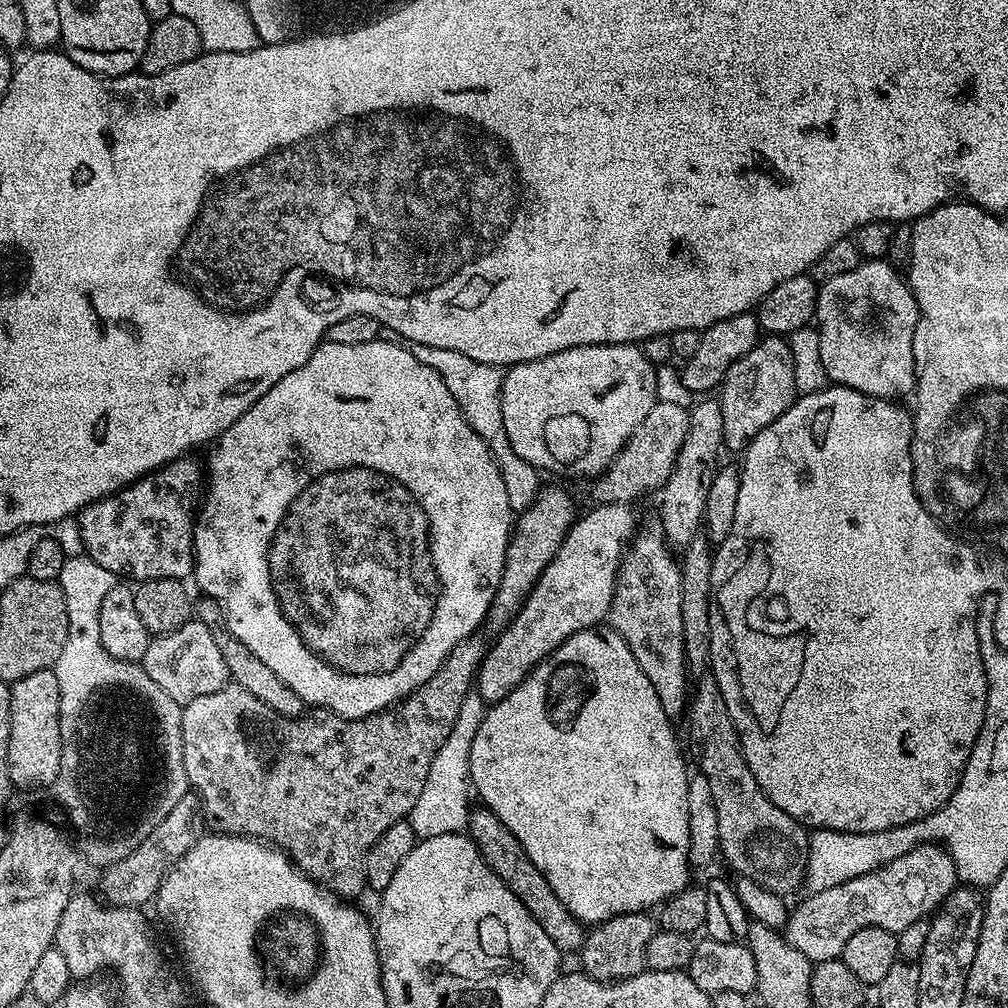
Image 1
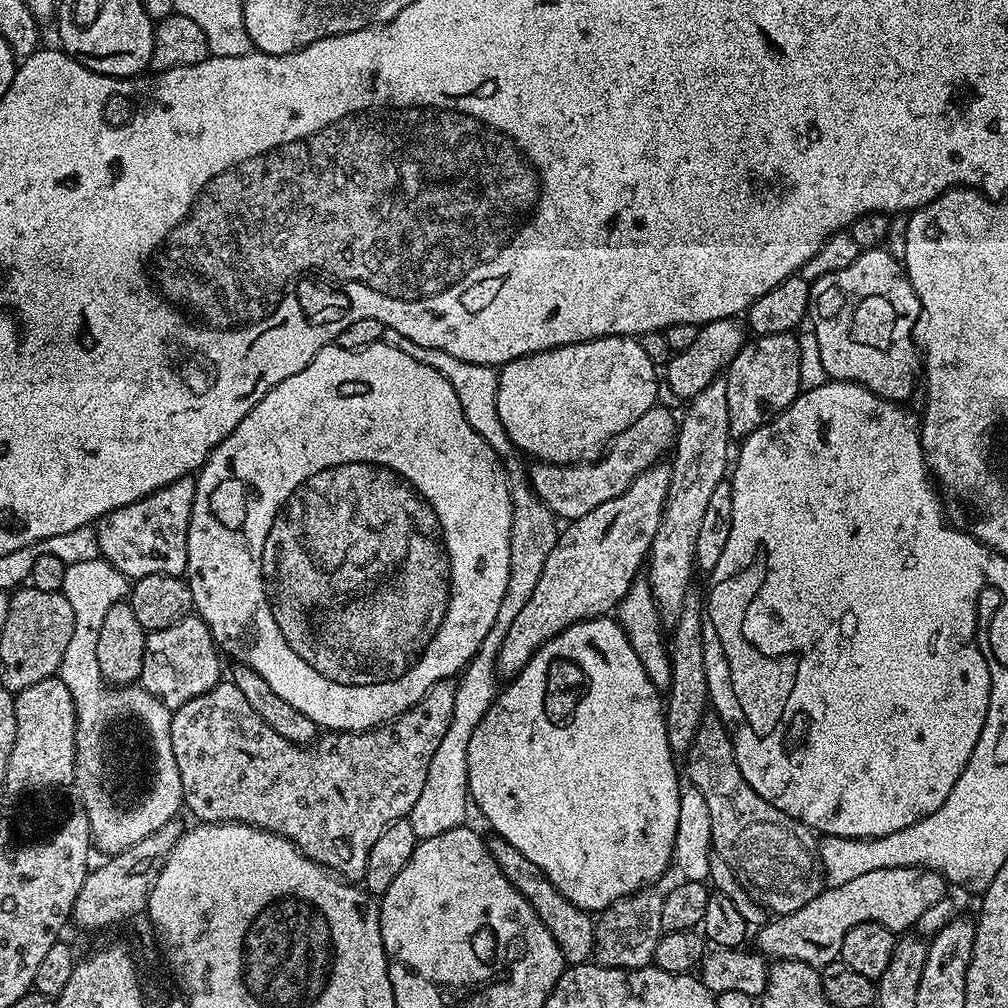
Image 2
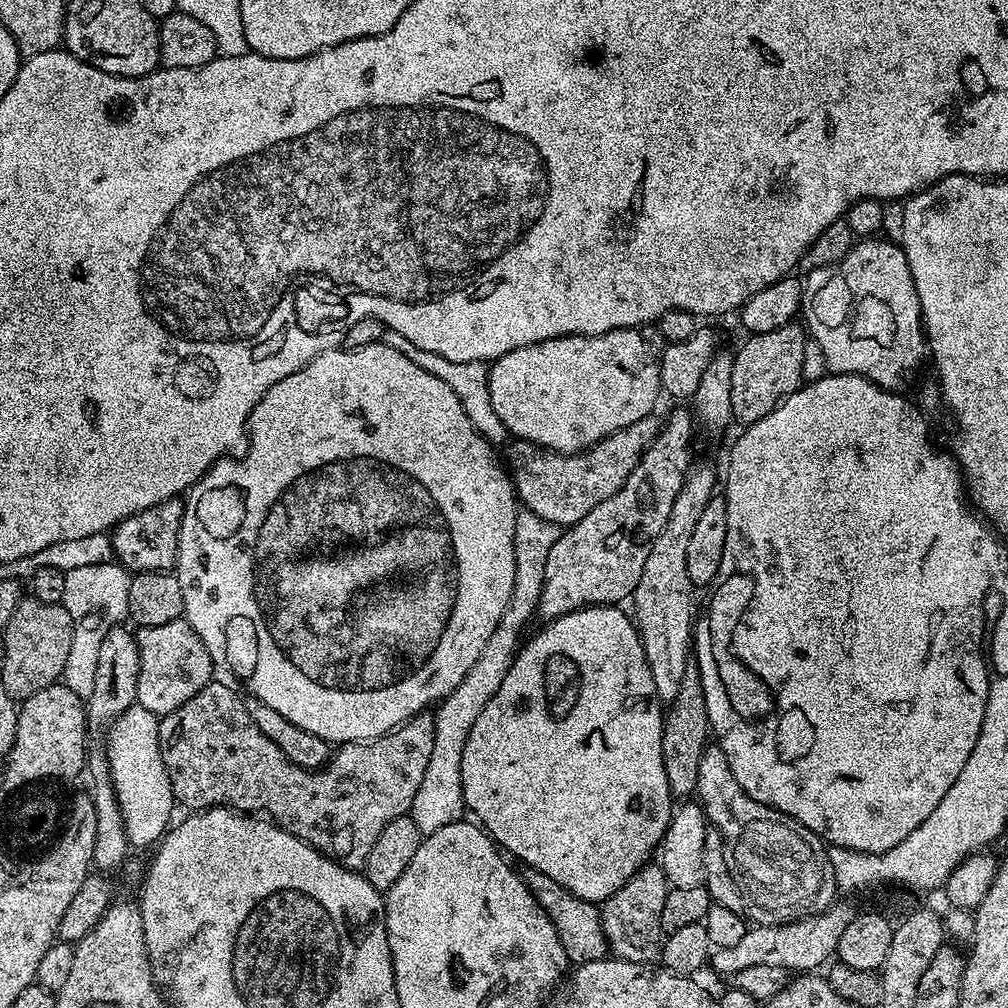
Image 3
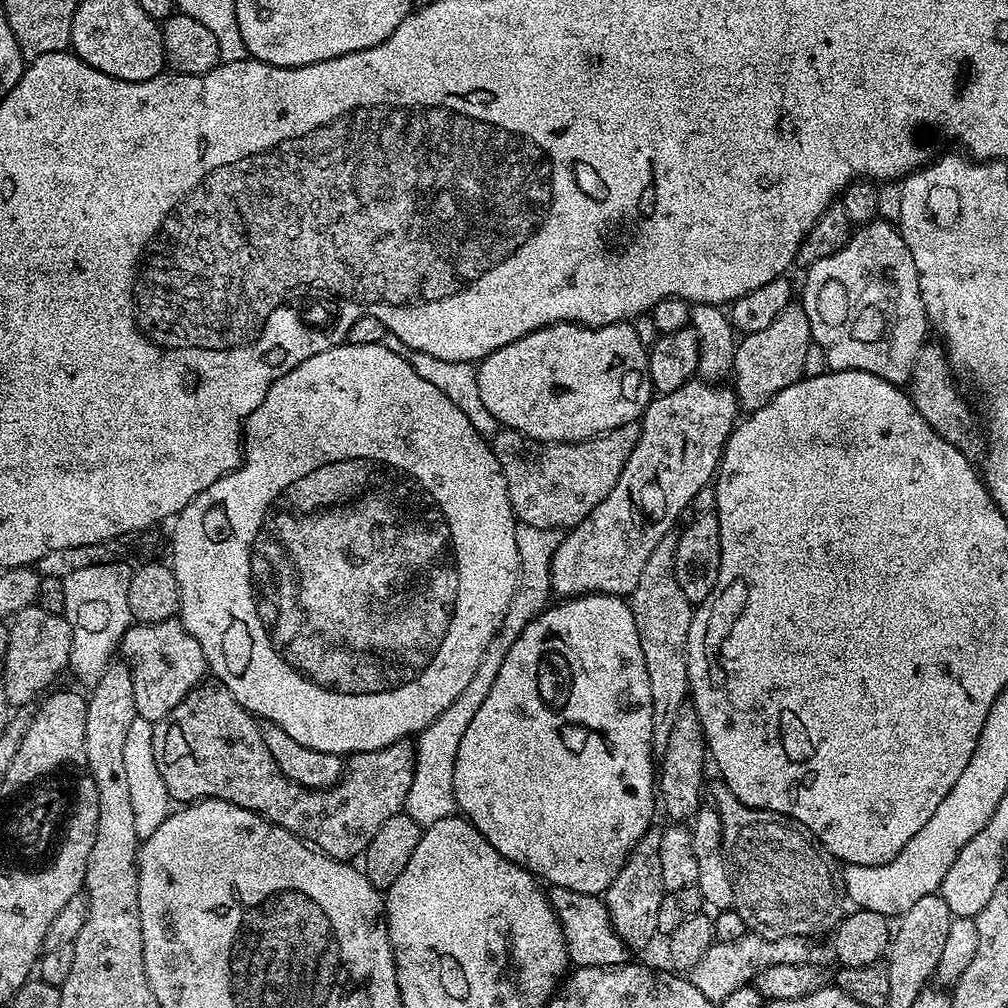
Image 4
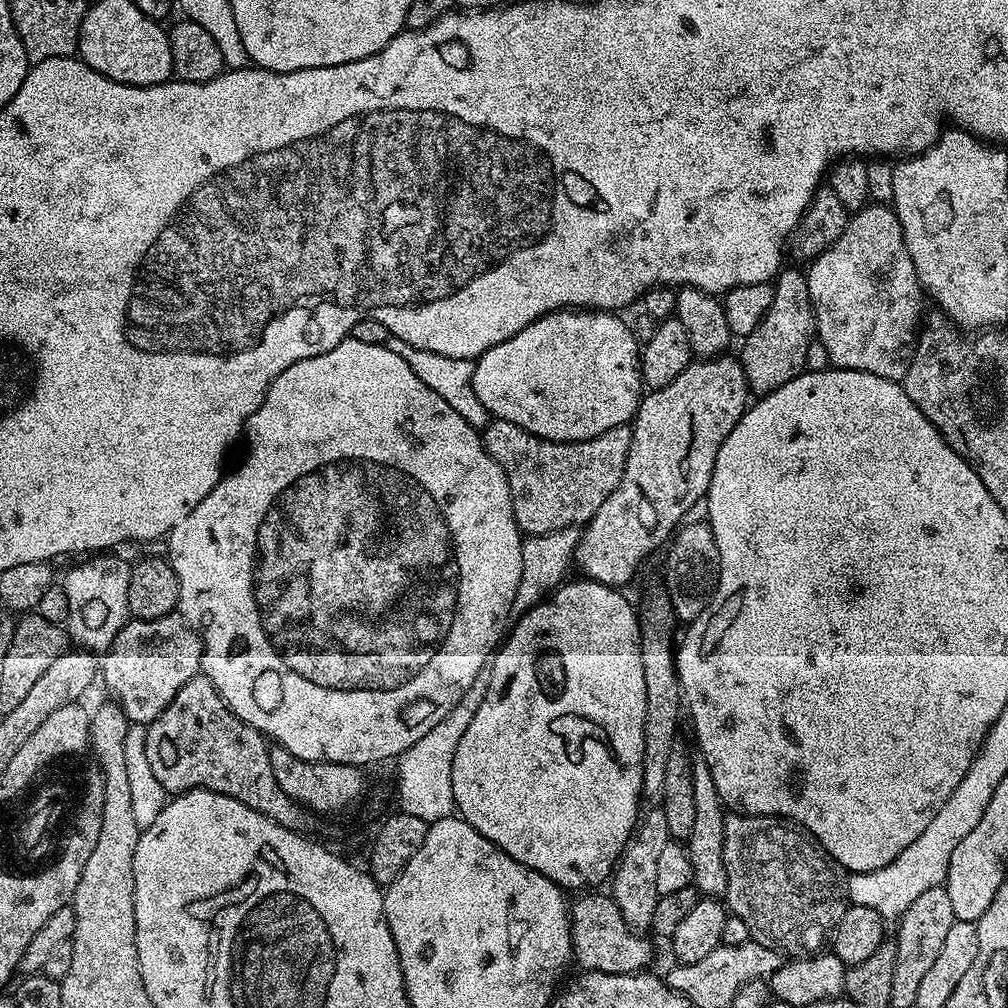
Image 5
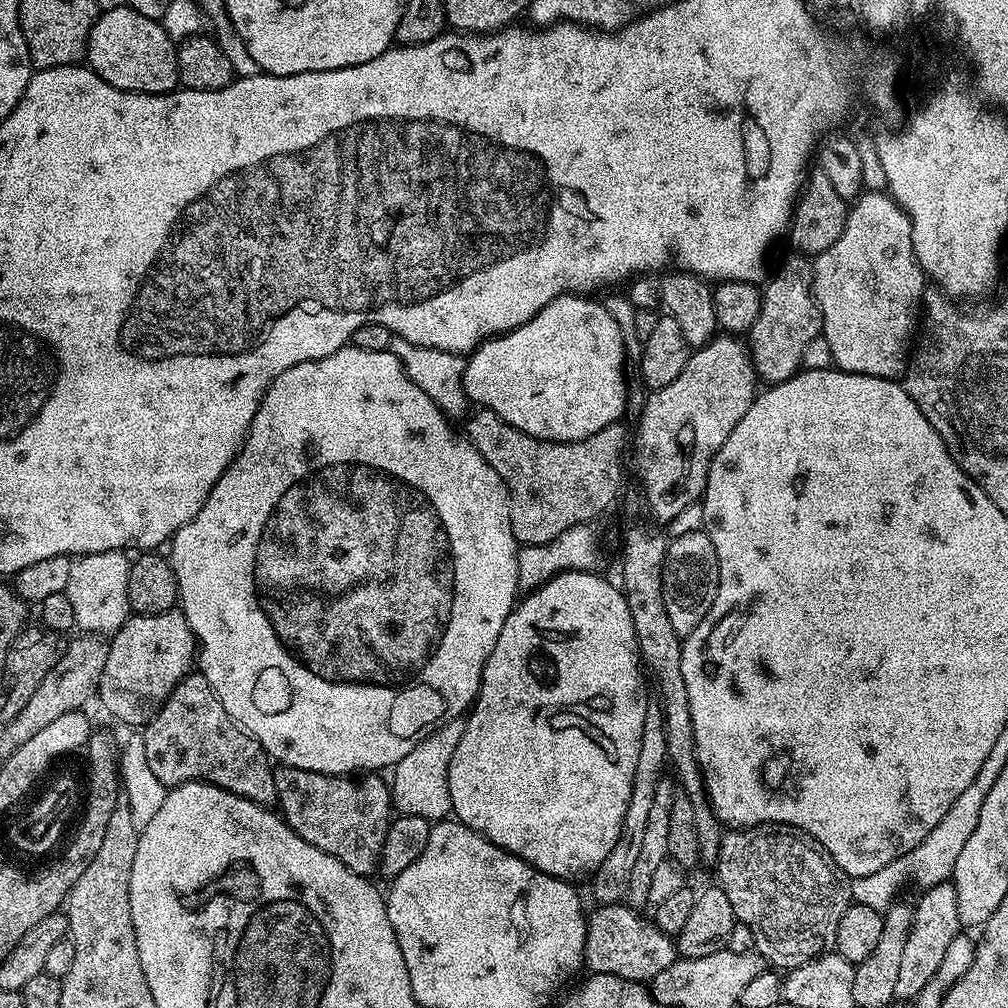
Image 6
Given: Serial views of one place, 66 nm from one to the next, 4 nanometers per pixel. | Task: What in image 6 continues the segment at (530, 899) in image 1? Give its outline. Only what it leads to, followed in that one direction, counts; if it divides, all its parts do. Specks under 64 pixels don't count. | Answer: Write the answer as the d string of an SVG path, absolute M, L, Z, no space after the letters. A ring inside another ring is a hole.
M627 903L601 904L595 909L597 912L589 911L586 919L588 929L586 930L586 946L584 947L584 968L589 973L614 974L618 978L635 980L637 982L651 982L666 966L670 966L678 958L678 949L675 939L667 936L651 919L643 920L635 907Z

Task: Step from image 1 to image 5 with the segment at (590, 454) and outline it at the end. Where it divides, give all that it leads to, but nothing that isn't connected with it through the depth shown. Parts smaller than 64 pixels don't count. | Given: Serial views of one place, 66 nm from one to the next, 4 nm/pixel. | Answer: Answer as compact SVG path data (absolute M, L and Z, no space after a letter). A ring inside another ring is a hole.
M561 310L549 312L547 316L538 318L532 324L527 324L518 334L514 334L514 338L506 338L506 342L498 342L498 346L486 350L475 361L476 369L472 375L474 394L478 394L482 406L486 406L488 413L495 419L514 422L514 426L522 426L525 432L541 436L544 440L589 440L598 434L606 434L606 430L614 430L614 426L629 423L636 415L642 393L646 388L640 375L642 346L634 338L631 323L627 319L619 320L616 316L619 315L599 310Z

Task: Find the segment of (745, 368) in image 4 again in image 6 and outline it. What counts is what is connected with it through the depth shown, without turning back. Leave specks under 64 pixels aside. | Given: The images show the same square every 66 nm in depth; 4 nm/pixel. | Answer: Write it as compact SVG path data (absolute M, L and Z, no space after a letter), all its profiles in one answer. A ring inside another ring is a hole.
M792 254L774 272L767 277L762 288L762 310L758 314L758 322L754 322L752 331L746 336L757 377L768 386L781 384L801 371L803 348L822 332L820 307L816 304L816 295L812 293L812 264L809 257Z

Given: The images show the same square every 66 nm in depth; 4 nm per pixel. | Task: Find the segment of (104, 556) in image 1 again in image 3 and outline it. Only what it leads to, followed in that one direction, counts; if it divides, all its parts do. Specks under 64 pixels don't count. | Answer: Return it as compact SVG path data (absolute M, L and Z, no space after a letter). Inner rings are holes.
M177 498L158 502L158 506L150 506L146 510L123 520L110 532L115 559L132 574L166 572L175 569L183 513L184 500Z

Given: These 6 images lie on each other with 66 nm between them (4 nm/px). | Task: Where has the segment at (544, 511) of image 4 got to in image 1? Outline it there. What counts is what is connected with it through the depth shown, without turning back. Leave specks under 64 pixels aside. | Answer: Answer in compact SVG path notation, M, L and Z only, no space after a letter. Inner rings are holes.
M661 399L642 418L642 422L630 434L626 446L614 458L603 476L595 477L592 488L593 501L601 504L628 504L647 492L655 493L664 487L676 465L682 442L688 433L689 409L672 400Z

